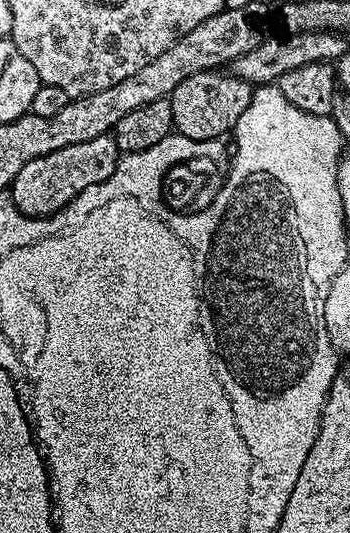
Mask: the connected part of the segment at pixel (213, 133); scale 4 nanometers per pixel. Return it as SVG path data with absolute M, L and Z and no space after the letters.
M222 70L192 74L192 78L184 78L184 82L176 86L168 99L177 135L193 140L218 140L225 132L234 132L240 114L244 114L252 102L254 88L236 75L226 74Z

